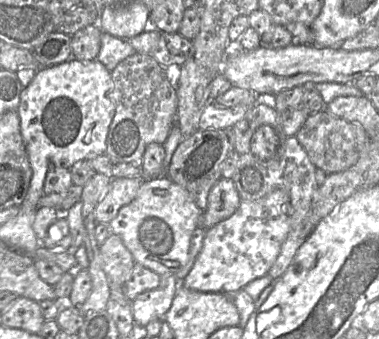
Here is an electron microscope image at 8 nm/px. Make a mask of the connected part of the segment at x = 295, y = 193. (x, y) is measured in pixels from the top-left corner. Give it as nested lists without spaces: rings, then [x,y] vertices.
[[[296,135],[287,136],[281,158],[270,165],[261,165],[249,155],[240,155],[233,181],[241,200],[261,199],[276,189],[285,190],[290,197],[292,215],[289,233],[281,245],[280,253],[270,268],[268,275],[273,280],[279,279],[290,266],[296,252],[314,230],[311,223],[311,208],[314,195],[319,187],[316,179],[317,167],[311,162]]]

